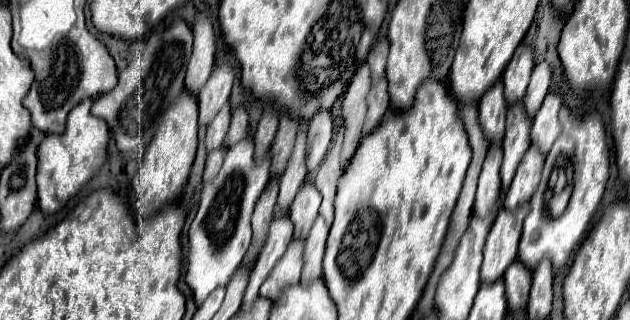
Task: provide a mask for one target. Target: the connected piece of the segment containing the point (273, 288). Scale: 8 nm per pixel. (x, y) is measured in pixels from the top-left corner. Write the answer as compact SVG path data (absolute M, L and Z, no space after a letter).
M303 238L291 240L285 256L277 262L277 266L273 268L273 272L269 274L269 278L263 282L259 290L263 298L269 298L275 302L279 298L279 292L285 286L299 282L299 274L303 268L303 244L305 244Z

